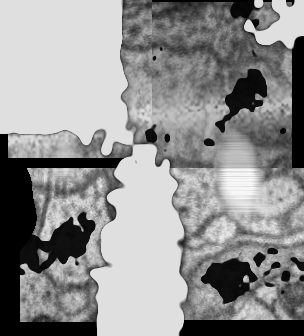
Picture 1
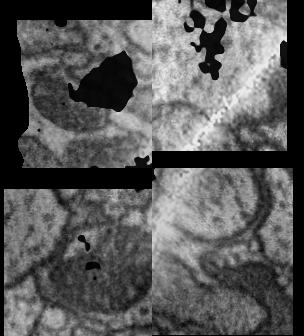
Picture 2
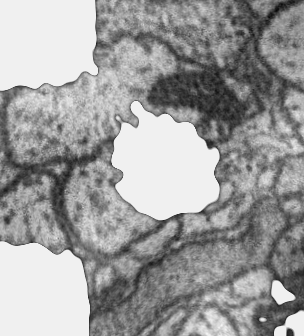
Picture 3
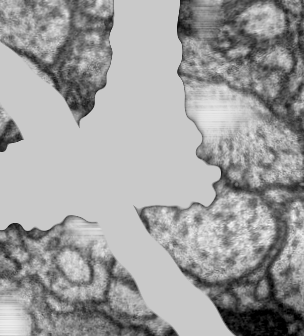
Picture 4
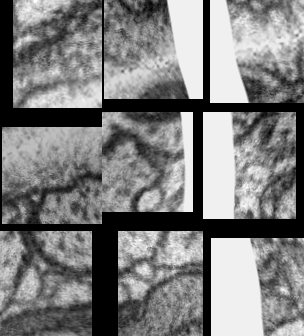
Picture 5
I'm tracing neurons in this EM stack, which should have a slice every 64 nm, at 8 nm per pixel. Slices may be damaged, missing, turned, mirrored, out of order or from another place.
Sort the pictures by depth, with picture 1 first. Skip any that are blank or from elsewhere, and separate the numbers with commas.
1, 2, 4, 3, 5

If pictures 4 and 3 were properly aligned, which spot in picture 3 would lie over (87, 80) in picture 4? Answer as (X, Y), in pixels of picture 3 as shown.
(224, 41)

